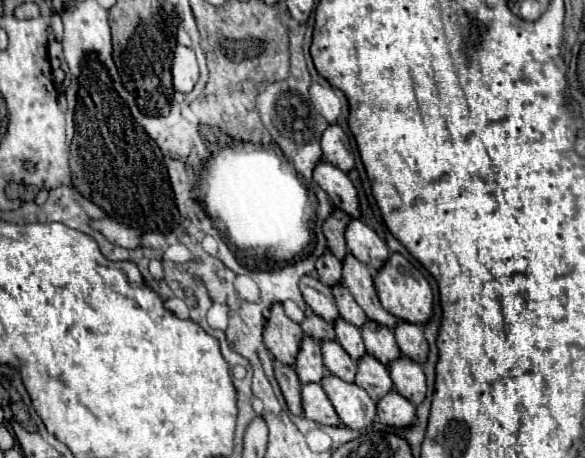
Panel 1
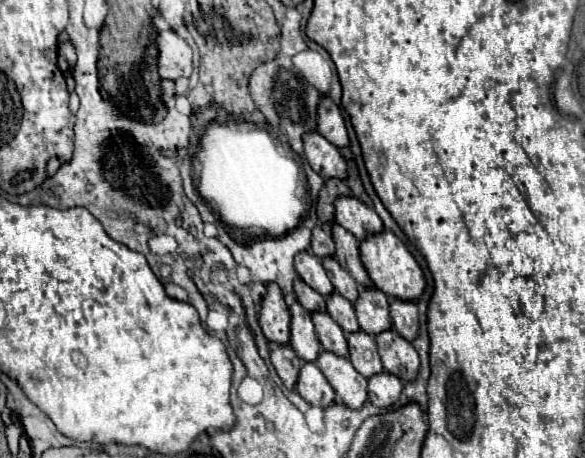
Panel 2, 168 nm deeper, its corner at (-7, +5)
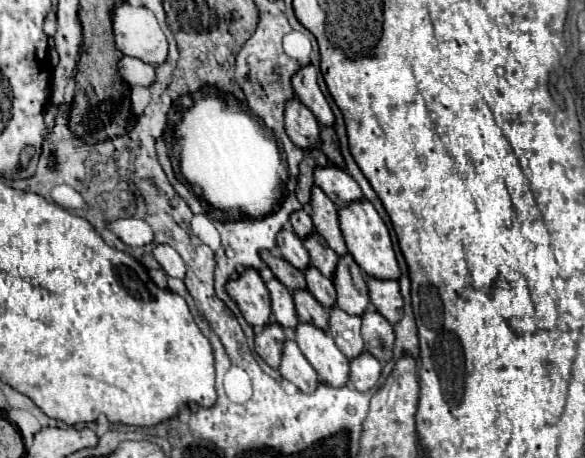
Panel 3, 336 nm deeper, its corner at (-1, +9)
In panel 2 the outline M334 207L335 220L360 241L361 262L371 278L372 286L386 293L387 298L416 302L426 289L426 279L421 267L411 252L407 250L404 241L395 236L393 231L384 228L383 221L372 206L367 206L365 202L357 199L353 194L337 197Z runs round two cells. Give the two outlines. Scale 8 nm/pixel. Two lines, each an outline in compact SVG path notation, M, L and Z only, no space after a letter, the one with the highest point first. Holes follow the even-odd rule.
M353 194L337 197L334 207L335 220L360 242L368 235L384 231L383 221L373 207L367 206Z
M386 228L375 235L368 235L365 240L359 242L361 262L371 278L372 286L386 293L387 298L416 302L426 289L426 279L421 267L403 242L393 231Z

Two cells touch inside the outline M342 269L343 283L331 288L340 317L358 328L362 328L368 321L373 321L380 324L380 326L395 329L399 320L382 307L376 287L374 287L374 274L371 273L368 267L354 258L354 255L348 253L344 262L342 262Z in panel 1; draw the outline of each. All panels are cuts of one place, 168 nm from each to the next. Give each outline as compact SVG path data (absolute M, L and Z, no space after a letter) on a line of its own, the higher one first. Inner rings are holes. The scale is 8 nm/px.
M348 253L342 262L342 269L343 286L350 291L369 321L395 329L399 320L382 307L376 287L374 287L374 274L368 267Z
M343 283L337 284L331 290L334 293L336 307L340 313L340 317L346 320L346 322L362 328L369 321L369 318L366 317L364 310L360 308L360 305L354 300L346 286L343 286Z

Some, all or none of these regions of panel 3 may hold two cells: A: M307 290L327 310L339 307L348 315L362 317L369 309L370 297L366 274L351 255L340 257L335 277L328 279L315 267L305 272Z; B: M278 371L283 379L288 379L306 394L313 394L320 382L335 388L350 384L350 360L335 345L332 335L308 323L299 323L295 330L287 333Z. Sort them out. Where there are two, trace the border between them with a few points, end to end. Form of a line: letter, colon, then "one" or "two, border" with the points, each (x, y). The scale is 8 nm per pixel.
A: two, border (332, 279), (336, 291), (336, 306)
B: two, border (290, 332), (298, 348), (320, 381)

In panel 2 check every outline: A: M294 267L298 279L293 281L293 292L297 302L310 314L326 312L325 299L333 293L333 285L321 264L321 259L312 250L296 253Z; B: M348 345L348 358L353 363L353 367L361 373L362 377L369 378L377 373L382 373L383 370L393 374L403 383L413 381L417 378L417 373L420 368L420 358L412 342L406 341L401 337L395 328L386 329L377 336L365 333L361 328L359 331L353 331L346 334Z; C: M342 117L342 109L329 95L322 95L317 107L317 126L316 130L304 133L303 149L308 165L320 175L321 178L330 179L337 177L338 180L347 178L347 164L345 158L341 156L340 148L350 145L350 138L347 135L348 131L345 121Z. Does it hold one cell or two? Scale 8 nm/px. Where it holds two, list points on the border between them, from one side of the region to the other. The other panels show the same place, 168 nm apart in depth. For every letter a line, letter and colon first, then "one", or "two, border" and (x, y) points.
A: two, border (298, 278), (312, 287), (326, 297)
B: two, border (375, 336), (374, 341), (383, 369)
C: two, border (315, 130), (327, 139), (339, 148)

